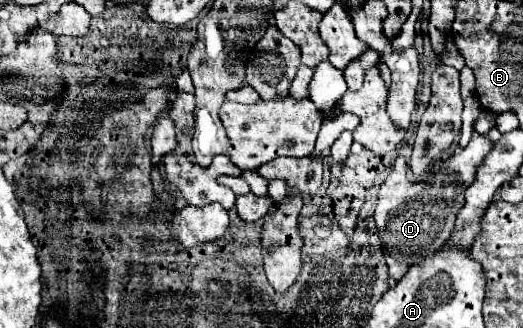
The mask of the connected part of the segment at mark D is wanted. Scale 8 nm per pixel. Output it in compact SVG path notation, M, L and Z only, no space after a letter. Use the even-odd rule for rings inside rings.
M473 135L465 149L455 149L445 161L437 163L437 181L409 181L407 163L403 157L395 159L393 171L379 189L379 201L375 209L375 223L383 243L383 253L389 267L389 277L401 279L409 265L439 251L455 223L455 215L463 207L465 189L473 183L475 171L483 157L491 151L491 141L485 135Z

